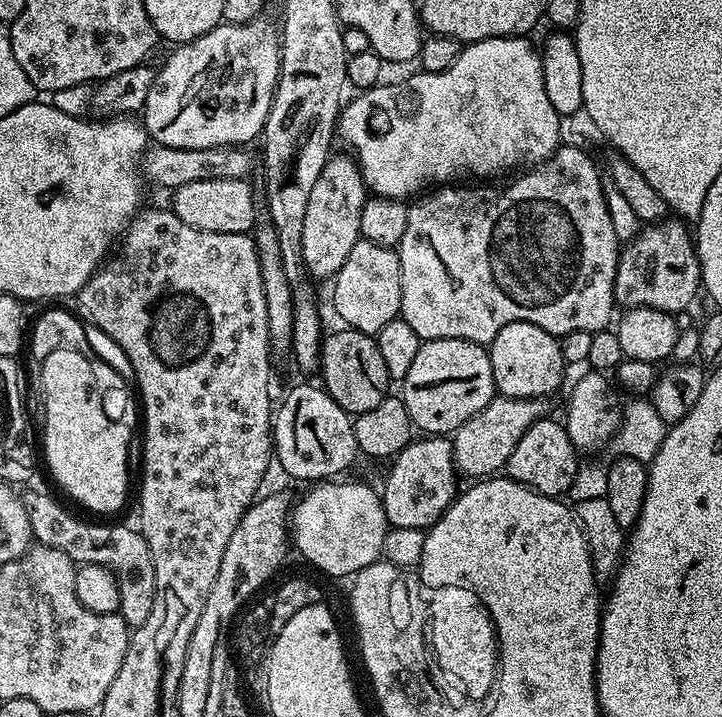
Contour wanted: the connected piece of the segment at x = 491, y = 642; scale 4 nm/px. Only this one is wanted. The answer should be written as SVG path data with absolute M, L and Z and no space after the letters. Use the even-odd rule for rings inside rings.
M441 588L435 593L436 601L430 604L430 655L441 673L453 672L456 676L473 676L472 686L477 694L484 696L493 691L498 675L498 641L496 626L488 607L476 596L464 592L461 588Z

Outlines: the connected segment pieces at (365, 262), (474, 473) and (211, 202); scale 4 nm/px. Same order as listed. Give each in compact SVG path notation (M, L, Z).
M362 238L356 243L354 250L350 250L346 262L336 272L334 283L332 304L347 327L375 334L382 330L382 326L386 326L386 322L400 316L402 278L399 251L378 246Z
M495 395L474 418L470 418L462 427L456 429L451 437L452 453L456 459L457 469L471 478L491 478L507 465L510 454L514 454L514 446L522 442L522 434L534 422L545 419L549 401L527 400L526 398L510 398L509 396Z
M234 178L206 179L198 182L186 182L186 186L171 193L171 211L186 226L194 230L206 230L218 234L251 233L256 228L256 196L248 185L247 179Z

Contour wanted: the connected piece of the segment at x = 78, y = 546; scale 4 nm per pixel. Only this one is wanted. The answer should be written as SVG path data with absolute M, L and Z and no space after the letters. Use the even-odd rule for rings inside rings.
M32 492L26 496L30 526L39 543L62 550L78 566L97 564L108 568L116 576L120 587L119 616L135 630L150 618L150 610L154 606L156 579L154 578L154 562L152 551L146 538L135 527L127 528L124 524L87 524L76 516L71 516L52 496L43 496L40 492Z

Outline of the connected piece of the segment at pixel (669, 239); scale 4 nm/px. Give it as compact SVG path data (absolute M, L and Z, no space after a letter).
M668 218L663 222L652 222L641 227L631 244L623 245L616 271L616 304L624 310L653 308L662 312L680 314L692 304L692 299L702 288L700 260L696 256L696 245L689 225L679 218Z

